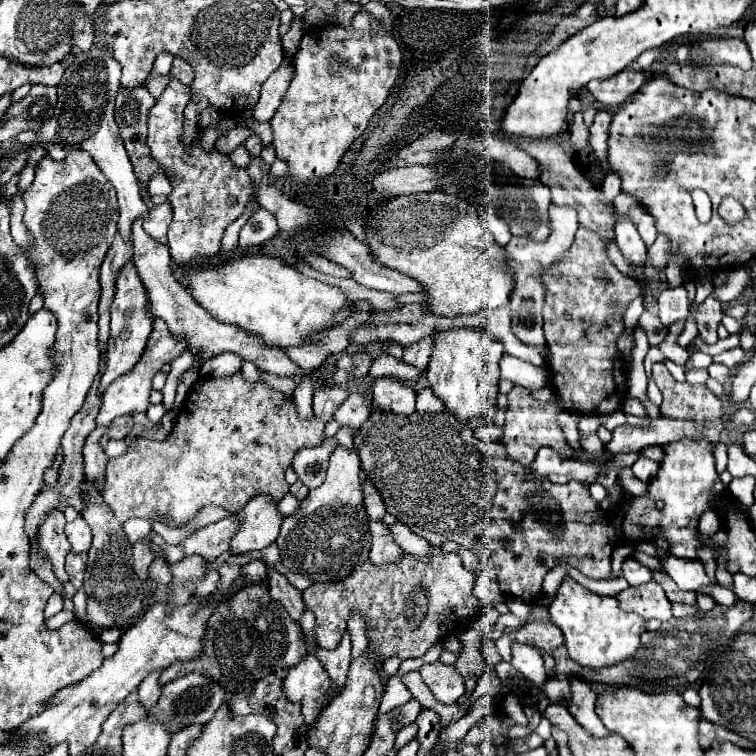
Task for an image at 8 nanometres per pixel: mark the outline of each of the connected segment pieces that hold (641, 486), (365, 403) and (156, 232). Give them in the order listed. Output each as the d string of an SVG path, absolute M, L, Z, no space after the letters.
M621 468L619 470L619 480L621 480L621 486L625 492L629 492L631 496L645 496L647 494L647 484L637 480L631 472L631 468Z
M351 392L347 400L337 408L335 420L339 426L349 426L357 430L361 422L365 422L365 418L369 416L369 406L371 406L371 398L367 394Z
M165 202L165 204L155 206L155 208L151 210L149 218L143 220L143 228L145 228L145 232L147 232L151 238L159 240L159 238L163 238L163 236L167 234L167 228L169 228L171 218L173 218L171 204Z

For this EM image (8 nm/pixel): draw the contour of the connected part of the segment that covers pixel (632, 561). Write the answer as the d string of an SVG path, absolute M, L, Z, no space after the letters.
M631 556L623 562L623 578L631 586L641 586L641 584L653 580L653 572L647 566L643 566L641 562L637 562L635 557Z

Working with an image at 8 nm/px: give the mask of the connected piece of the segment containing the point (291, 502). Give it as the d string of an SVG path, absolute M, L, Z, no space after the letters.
M287 494L285 498L281 498L281 500L279 500L279 510L287 516L287 514L293 514L293 510L297 510L297 508L299 508L299 504L301 504L301 500L299 500L297 496Z

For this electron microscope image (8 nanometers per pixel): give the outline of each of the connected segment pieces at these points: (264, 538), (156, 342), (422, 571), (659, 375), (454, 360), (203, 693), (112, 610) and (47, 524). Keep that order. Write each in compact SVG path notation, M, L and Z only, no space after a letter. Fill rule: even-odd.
M265 494L249 500L249 504L237 514L241 516L241 530L231 540L231 550L237 554L263 550L273 544L285 520L277 510L277 502Z
M155 317L153 321L153 331L147 342L146 348L140 360L127 372L123 374L121 378L117 378L105 392L103 392L103 404L101 404L101 410L99 410L99 416L97 416L97 426L109 426L113 422L115 416L121 416L121 414L133 414L133 412L147 412L149 408L149 392L153 390L151 388L151 380L153 376L161 370L162 366L167 362L171 362L173 358L177 358L181 352L187 350L187 344L175 336L171 336L169 327L166 322Z
M433 546L427 558L403 554L399 564L373 566L371 562L363 562L363 566L339 582L315 582L303 592L303 602L317 618L315 640L317 646L325 650L337 648L347 632L347 624L333 624L333 620L345 622L353 610L359 610L367 624L369 656L375 660L375 666L381 668L391 656L401 660L419 658L447 634L469 628L471 620L475 620L483 608L473 592L473 584L475 576L463 568L457 554L445 554L439 546ZM415 588L429 590L429 610L421 624L407 616Z
M663 362L652 367L652 378L662 392L660 415L677 420L709 420L723 422L723 402L703 384L675 384Z
M487 328L433 330L431 336L433 350L427 366L427 380L431 390L445 402L447 410L455 414L457 420L493 416L503 344Z
M187 674L185 678L177 678L163 686L159 702L147 712L147 716L153 718L155 722L165 724L167 732L175 734L181 728L187 728L191 724L209 722L213 718L213 714L217 712L217 708L221 706L223 698L225 698L225 690L221 690L219 684L215 684L213 680L209 680L203 674Z
M83 482L79 490L81 494L89 496L89 502L85 504L81 516L93 530L93 544L87 552L89 560L83 580L83 588L87 592L87 620L95 628L121 626L123 630L127 630L131 620L143 612L145 602L143 582L133 572L131 542L123 532L123 524L115 518L113 510L103 502L103 496L97 490L97 486Z
M55 510L53 514L47 514L47 518L43 520L43 524L39 528L39 542L37 544L51 556L55 576L61 582L67 582L69 578L67 578L63 564L65 564L65 556L71 550L71 546L69 546L69 540L65 536L63 528L65 528L63 512Z

